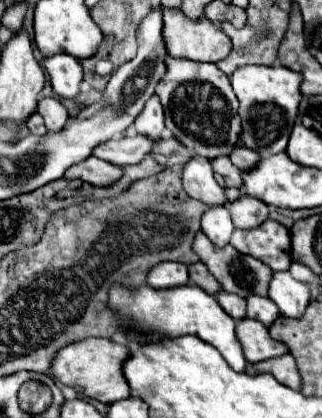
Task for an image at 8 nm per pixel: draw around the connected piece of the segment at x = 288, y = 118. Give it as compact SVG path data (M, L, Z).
M241 67L231 75L233 91L239 99L239 115L243 121L241 141L263 157L285 151L301 103L301 77L287 67Z

